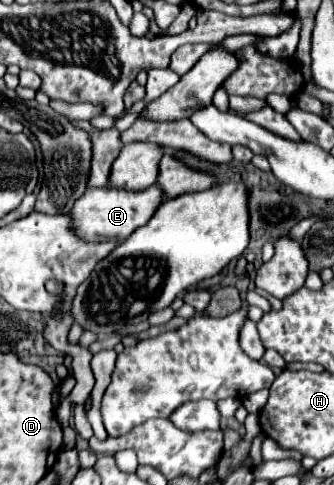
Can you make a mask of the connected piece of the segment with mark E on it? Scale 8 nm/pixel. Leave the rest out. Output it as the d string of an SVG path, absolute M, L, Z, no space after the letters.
M158 185L146 187L144 191L126 191L126 189L118 189L118 187L88 187L88 191L72 207L72 223L76 225L76 233L86 241L124 241L140 225L148 223L148 219L156 213L156 209L164 201L166 201L166 195L160 193Z

